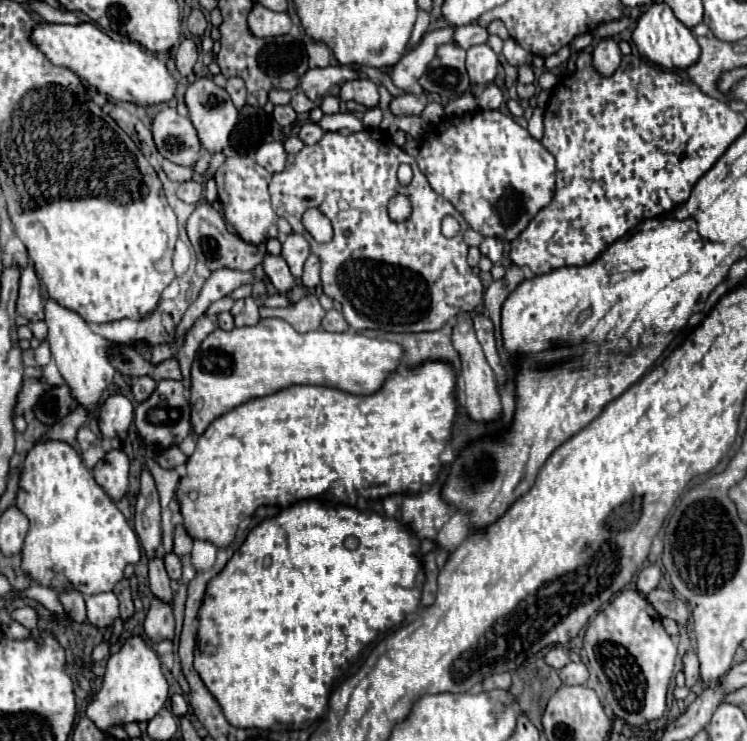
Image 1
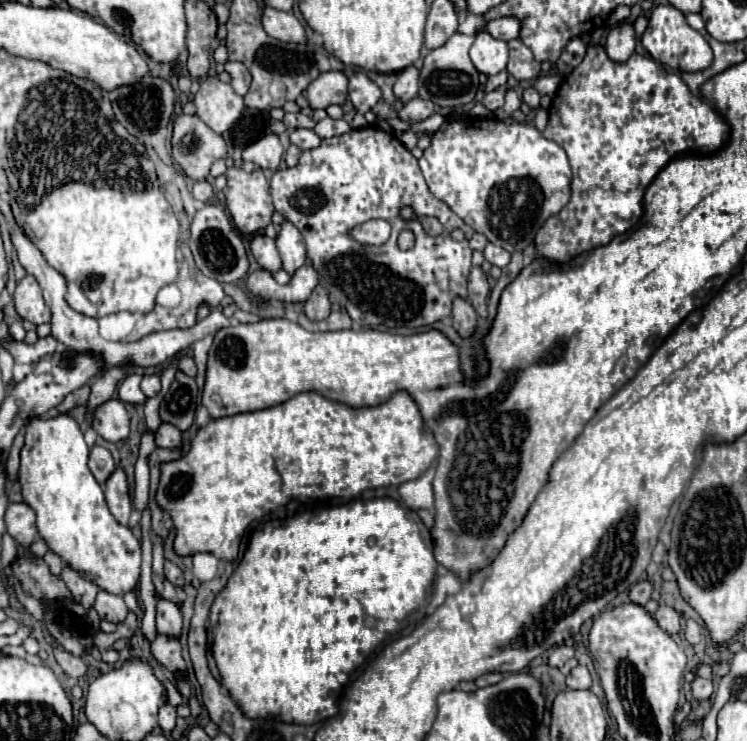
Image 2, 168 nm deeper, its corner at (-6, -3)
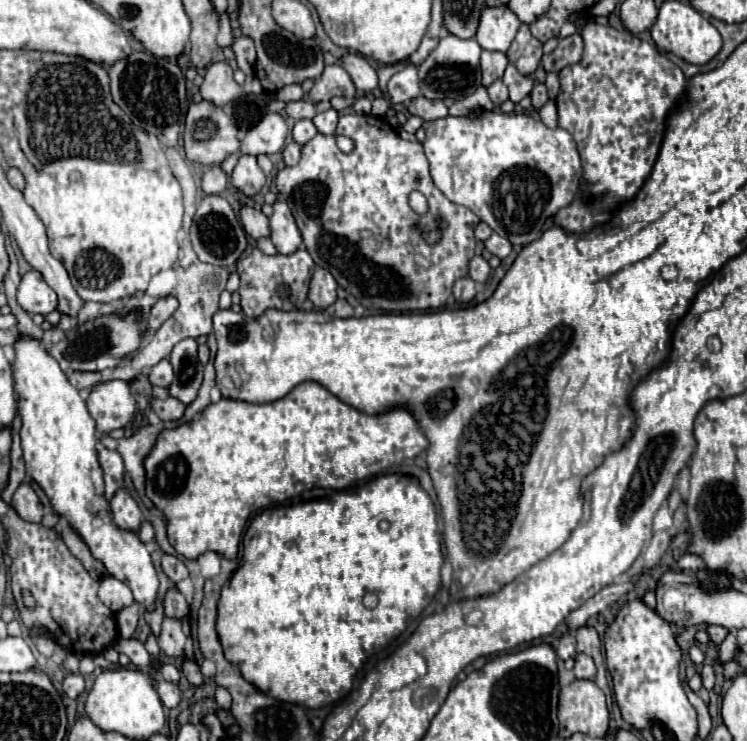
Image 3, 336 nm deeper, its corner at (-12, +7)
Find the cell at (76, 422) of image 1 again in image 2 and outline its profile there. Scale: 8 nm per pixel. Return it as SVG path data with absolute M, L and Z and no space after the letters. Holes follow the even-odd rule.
M132 366L112 368L112 370L106 370L104 376L94 378L94 380L90 382L92 392L90 392L90 398L88 398L88 404L86 404L86 424L88 424L88 426L92 424L92 418L94 418L96 408L112 398L112 394L114 394L118 382L120 382L130 370L132 370Z

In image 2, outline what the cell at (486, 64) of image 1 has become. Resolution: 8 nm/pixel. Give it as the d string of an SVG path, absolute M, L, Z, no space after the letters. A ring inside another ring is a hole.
M480 30L470 48L470 60L478 72L482 72L486 76L498 74L500 70L506 68L506 62L508 62L506 42L496 40L490 34Z

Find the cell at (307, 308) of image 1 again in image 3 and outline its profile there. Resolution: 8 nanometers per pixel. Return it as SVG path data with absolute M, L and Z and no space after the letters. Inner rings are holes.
M316 268L312 280L310 280L310 292L308 298L314 302L314 306L318 310L326 310L334 300L336 300L336 280L334 276L324 270L324 268Z

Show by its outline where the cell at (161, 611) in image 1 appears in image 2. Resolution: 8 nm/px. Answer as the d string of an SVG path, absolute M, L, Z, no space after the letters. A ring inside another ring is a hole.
M156 634L156 638L150 642L152 648L152 656L164 664L170 672L174 670L184 670L184 660L180 654L180 642L174 636L166 636L166 634Z

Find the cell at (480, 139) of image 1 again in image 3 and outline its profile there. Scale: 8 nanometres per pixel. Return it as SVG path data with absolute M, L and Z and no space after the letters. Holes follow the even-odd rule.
M500 110L482 112L474 118L446 116L424 122L422 128L426 130L422 146L438 190L454 204L470 208L482 222L486 222L502 238L508 238L512 244L526 246L540 238L546 220L560 208L568 206L580 190L580 156L574 138L564 128L552 130L528 114L504 114Z

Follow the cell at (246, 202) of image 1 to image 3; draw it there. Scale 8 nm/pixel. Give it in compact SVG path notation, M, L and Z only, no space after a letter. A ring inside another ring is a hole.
M240 154L238 164L236 164L234 172L232 172L232 184L236 188L240 188L246 196L254 196L256 192L262 190L264 182L266 182L266 176L258 166L256 156Z

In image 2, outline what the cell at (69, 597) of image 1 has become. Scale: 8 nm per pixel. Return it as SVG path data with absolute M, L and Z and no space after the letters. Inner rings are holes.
M64 566L64 570L62 570L62 580L64 580L64 584L68 586L68 590L72 592L72 598L74 598L76 602L80 602L86 610L90 610L100 588L98 588L96 584L92 584L90 580L82 578L76 570L72 570L72 568L68 568L68 566Z

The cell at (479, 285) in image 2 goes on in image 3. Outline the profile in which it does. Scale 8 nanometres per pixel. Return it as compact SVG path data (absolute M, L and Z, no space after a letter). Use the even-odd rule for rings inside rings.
M474 256L472 260L470 260L470 264L468 264L468 276L472 278L472 280L476 280L476 282L486 282L486 278L490 276L490 266L488 266L488 262L482 258L482 256Z

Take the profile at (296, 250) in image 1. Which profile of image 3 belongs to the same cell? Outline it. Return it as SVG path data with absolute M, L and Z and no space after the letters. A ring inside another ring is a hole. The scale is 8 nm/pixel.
M278 198L272 204L272 210L274 212L268 218L270 220L270 240L272 240L272 244L276 246L276 250L280 254L296 252L302 246L302 238L300 238L296 224L294 224L294 218L292 218L292 212L290 212L286 200Z

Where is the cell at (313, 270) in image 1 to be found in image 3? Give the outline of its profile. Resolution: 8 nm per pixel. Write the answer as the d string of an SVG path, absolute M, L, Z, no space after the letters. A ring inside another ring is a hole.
M300 246L294 254L282 256L268 256L260 252L258 248L252 250L250 256L238 260L238 274L240 274L240 296L242 296L242 312L248 318L258 318L264 314L268 308L278 308L278 310L298 310L302 302L308 296L308 284L310 284L310 266L312 272L316 264L312 262L310 254L306 252L304 246Z

